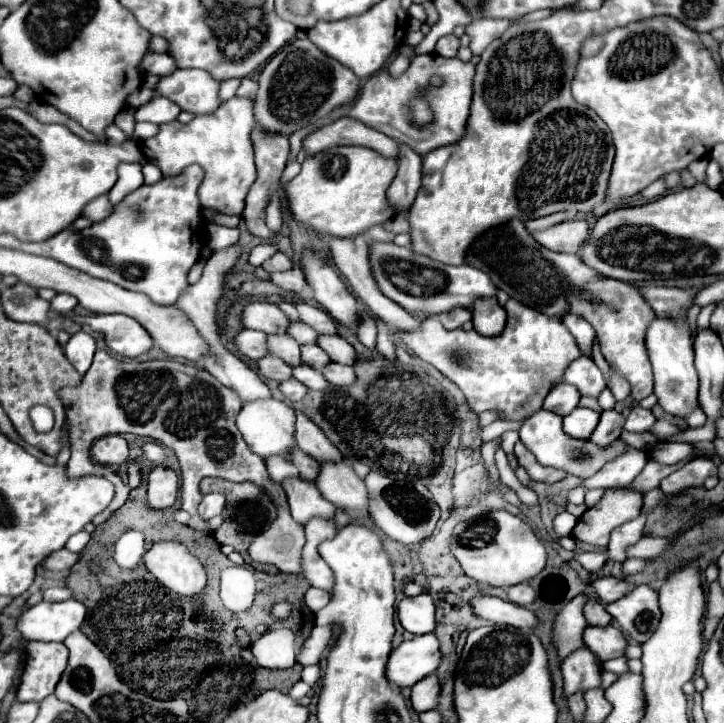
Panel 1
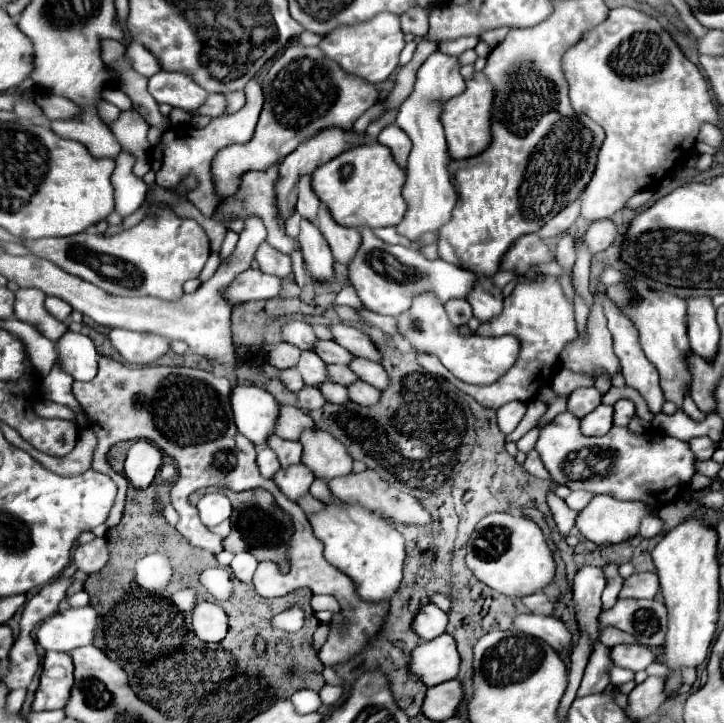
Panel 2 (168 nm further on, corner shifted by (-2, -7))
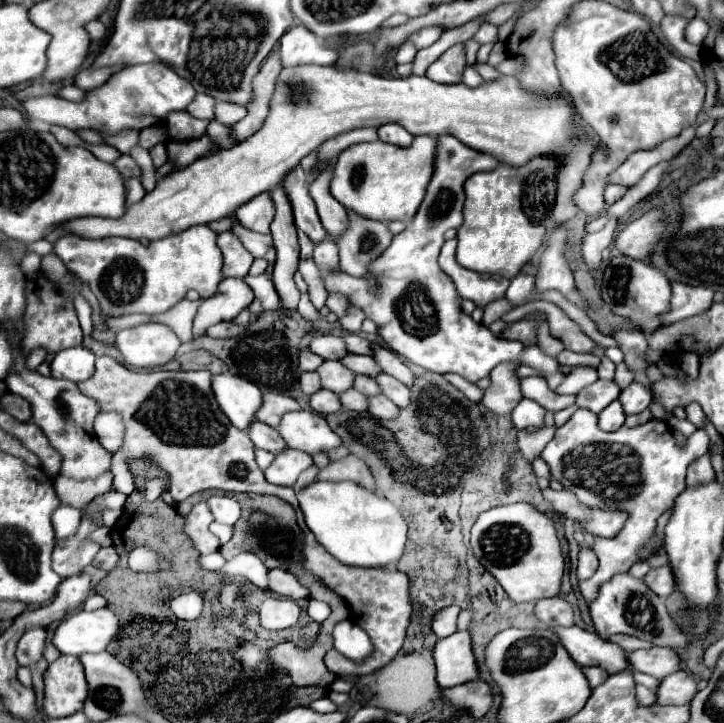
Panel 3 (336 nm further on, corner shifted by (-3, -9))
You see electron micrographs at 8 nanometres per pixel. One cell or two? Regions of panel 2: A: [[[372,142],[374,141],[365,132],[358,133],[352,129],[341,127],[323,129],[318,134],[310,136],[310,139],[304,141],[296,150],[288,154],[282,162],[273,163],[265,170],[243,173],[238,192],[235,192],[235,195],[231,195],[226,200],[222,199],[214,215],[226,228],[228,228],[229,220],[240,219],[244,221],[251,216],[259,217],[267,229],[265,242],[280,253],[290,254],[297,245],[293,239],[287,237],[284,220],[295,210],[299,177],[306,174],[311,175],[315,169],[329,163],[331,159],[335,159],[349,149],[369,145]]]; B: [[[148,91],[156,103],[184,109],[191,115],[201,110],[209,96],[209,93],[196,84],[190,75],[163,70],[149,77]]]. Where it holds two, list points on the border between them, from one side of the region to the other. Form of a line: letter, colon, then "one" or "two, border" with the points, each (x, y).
A: two, border (281, 162), (278, 167), (278, 177), (274, 189), (277, 209), (283, 220)
B: one

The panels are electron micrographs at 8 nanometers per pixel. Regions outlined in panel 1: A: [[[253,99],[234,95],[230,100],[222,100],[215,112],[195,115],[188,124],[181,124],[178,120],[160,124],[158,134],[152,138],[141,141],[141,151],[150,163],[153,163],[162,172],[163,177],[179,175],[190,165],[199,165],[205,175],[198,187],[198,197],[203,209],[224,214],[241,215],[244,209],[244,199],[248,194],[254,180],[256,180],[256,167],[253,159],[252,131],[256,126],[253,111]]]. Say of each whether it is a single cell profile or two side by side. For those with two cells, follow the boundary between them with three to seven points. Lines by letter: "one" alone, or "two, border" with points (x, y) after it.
A: one

